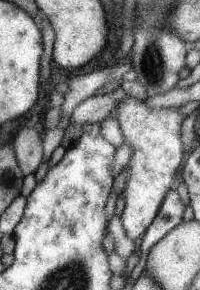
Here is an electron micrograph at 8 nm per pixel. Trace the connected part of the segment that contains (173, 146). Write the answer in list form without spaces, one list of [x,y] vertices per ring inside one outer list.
[[[128,97],[118,103],[113,115],[118,119],[124,134],[124,144],[132,148],[132,156],[126,166],[128,182],[123,190],[125,207],[120,220],[126,236],[134,241],[147,232],[148,226],[159,214],[164,197],[172,188],[174,180],[177,180],[176,172],[184,164],[184,114],[180,114],[177,108],[148,108],[145,100]]]

